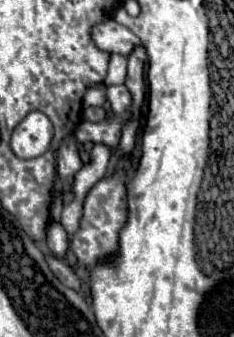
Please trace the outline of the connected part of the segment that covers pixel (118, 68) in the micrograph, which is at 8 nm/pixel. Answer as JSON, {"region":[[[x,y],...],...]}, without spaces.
{"region":[[[111,54],[111,62],[109,62],[107,78],[105,78],[105,86],[123,84],[125,76],[127,76],[127,58],[121,56],[121,54]]]}

